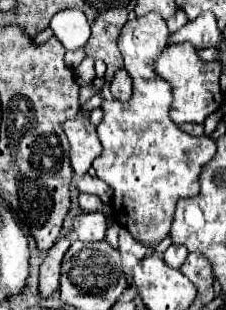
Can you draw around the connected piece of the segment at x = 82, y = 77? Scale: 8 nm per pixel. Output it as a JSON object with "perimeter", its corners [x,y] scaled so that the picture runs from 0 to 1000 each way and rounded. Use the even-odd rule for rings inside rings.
{"perimeter":[[[376,187],[341,219],[332,219],[332,245],[341,245],[341,265],[367,277],[367,271],[394,271],[420,245],[420,226],[412,226],[412,194],[403,187]]]}

